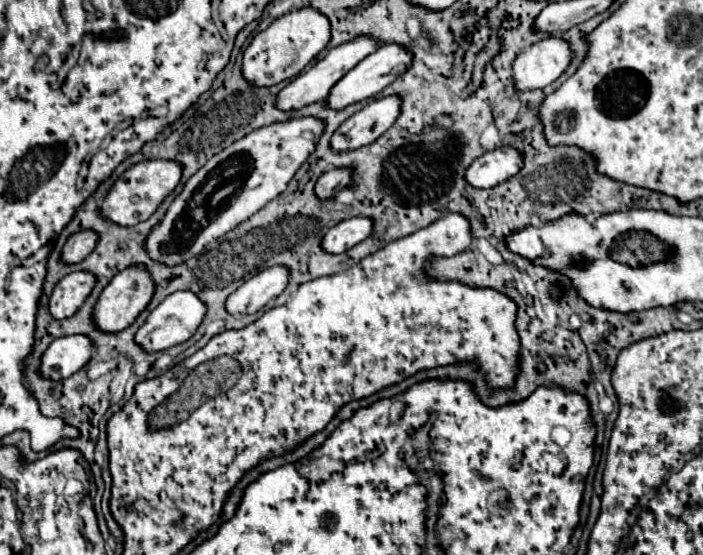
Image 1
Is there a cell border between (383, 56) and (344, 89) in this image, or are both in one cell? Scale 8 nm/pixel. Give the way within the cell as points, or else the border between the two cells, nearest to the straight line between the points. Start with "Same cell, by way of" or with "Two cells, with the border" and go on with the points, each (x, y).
Same cell, by way of (363, 69)

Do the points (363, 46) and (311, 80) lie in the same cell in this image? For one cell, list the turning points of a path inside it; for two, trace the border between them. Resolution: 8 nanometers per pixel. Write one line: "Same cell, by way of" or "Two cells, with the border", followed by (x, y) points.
Same cell, by way of (337, 63)

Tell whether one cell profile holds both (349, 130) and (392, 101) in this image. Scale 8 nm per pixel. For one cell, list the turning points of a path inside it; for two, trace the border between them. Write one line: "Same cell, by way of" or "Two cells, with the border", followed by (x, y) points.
Same cell, by way of (369, 114)

